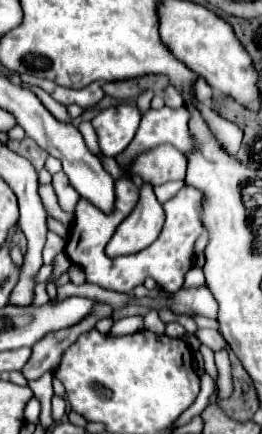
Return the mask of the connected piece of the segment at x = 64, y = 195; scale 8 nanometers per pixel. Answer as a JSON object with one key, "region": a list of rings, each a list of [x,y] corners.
{"region":[[[63,171],[52,176],[54,187],[56,187],[56,197],[58,197],[59,205],[67,213],[74,212],[76,201],[80,199],[80,195],[76,193],[76,189],[72,187],[72,183],[68,181],[68,177]]]}

